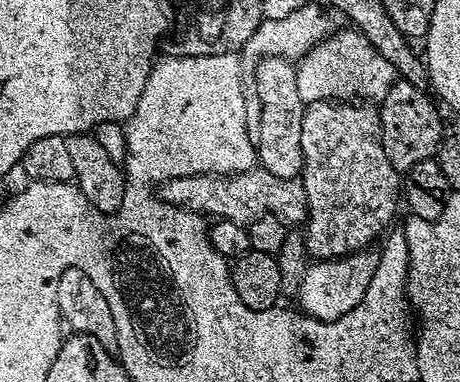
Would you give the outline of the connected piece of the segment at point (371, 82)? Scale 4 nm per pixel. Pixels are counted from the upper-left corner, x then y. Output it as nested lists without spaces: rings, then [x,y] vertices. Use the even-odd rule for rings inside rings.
[[[354,27],[347,28],[341,33],[336,31],[325,37],[305,57],[300,58],[296,65],[298,95],[302,95],[305,103],[314,101],[348,103],[353,99],[360,99],[356,97],[365,97],[368,100],[365,102],[368,103],[379,103],[386,95],[386,91],[390,91],[390,87],[398,80],[394,67],[390,63],[386,63],[386,59],[382,59],[382,55],[378,55],[378,51],[374,51],[370,39],[366,39],[366,35],[362,35]]]

